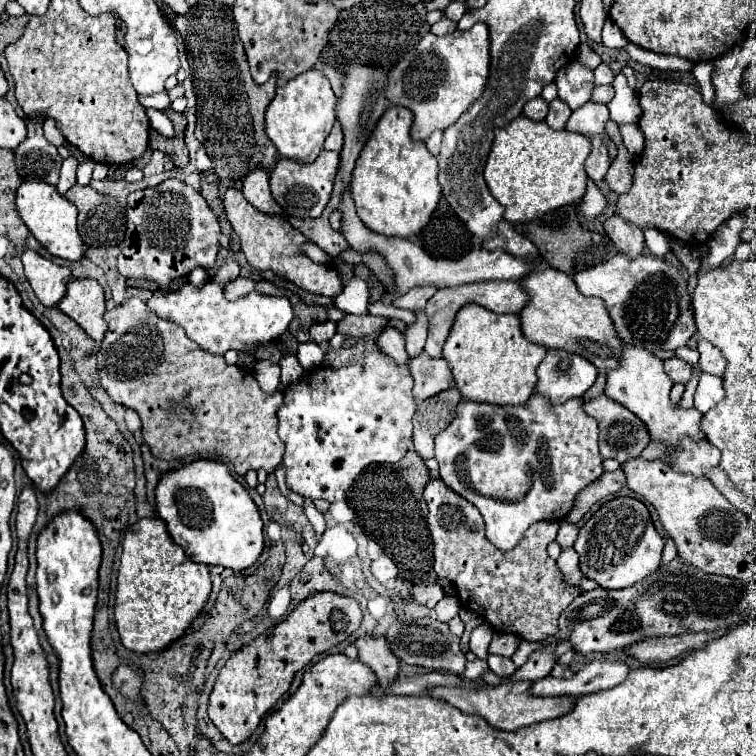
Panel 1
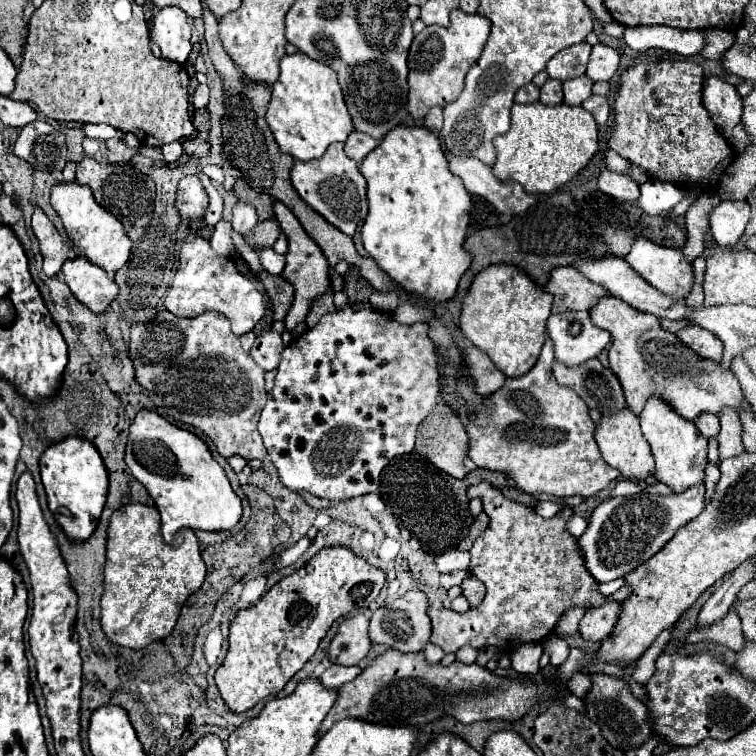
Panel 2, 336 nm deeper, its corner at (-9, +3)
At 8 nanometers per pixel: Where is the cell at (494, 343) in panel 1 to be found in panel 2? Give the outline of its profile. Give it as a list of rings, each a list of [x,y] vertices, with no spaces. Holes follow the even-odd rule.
[[[488,266],[482,270],[462,302],[460,330],[462,334],[486,352],[506,376],[526,374],[538,360],[540,348],[546,340],[546,320],[550,318],[552,296],[526,278],[518,266]]]

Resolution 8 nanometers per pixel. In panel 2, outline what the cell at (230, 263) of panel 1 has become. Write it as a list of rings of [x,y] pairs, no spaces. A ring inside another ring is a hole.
[[[238,200],[238,202],[234,204],[232,214],[234,214],[234,218],[232,218],[232,228],[234,228],[238,234],[242,234],[242,236],[248,234],[248,232],[256,226],[256,222],[258,222],[256,208],[254,208],[252,204],[248,204],[248,202],[242,202],[242,200]]]

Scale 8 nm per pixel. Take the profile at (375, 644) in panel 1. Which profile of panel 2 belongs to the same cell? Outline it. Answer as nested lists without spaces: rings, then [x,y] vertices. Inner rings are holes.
[[[364,614],[348,616],[340,622],[328,648],[328,660],[340,666],[356,666],[370,652],[368,618]]]

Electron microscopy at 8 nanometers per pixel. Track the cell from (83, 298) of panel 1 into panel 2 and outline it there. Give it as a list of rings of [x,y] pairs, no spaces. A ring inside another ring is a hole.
[[[84,256],[64,262],[62,272],[72,294],[96,314],[106,312],[106,308],[118,294],[114,274],[104,272]]]

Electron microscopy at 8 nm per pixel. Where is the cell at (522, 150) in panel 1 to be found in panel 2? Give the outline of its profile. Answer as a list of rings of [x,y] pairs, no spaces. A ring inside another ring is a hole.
[[[542,102],[514,104],[510,120],[512,120],[510,130],[494,138],[494,146],[496,146],[494,174],[500,180],[512,180],[512,182],[522,184],[524,190],[530,194],[550,194],[550,192],[560,190],[598,152],[598,126],[594,122],[594,116],[582,106],[566,106],[564,102],[558,106],[546,106]]]

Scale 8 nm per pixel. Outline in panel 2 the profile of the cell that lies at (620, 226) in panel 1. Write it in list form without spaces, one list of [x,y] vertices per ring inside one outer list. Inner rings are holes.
[[[610,168],[600,170],[598,188],[616,200],[638,200],[640,198],[638,182],[632,180],[628,174],[620,174]]]

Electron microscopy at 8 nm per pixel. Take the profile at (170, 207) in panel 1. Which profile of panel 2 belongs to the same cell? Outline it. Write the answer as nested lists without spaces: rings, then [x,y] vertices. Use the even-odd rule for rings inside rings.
[[[186,176],[180,180],[176,206],[184,220],[190,220],[194,216],[204,218],[204,212],[208,206],[208,194],[198,176]]]

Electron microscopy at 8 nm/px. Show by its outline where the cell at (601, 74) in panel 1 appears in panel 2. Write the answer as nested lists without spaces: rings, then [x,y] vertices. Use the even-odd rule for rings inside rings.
[[[596,44],[596,46],[592,46],[592,54],[588,60],[586,74],[594,82],[610,80],[618,70],[618,62],[620,62],[620,56],[614,48],[604,46],[604,44]]]

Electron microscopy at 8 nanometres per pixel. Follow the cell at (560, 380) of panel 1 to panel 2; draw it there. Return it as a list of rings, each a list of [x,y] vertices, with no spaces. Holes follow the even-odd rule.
[[[562,312],[548,320],[548,334],[554,342],[556,358],[568,366],[596,358],[610,342],[610,334],[594,326],[590,312]]]

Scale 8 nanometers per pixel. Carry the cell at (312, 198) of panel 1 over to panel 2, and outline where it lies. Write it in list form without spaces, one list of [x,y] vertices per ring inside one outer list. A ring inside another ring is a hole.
[[[334,142],[328,146],[326,154],[318,160],[310,162],[294,162],[294,168],[290,172],[292,184],[300,198],[314,208],[322,218],[326,218],[330,224],[334,224],[340,232],[354,236],[358,224],[368,214],[368,198],[366,198],[366,180],[358,170],[358,164],[346,156],[344,144]]]

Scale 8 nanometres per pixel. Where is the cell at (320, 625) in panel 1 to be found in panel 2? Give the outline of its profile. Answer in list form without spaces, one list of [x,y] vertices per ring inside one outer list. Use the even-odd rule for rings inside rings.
[[[328,546],[322,548],[318,556],[310,558],[300,570],[276,582],[254,606],[238,610],[230,624],[228,654],[222,666],[216,670],[216,686],[226,706],[232,712],[246,712],[262,698],[268,698],[268,694],[280,692],[286,682],[312,658],[332,622],[354,608],[370,604],[380,594],[384,582],[386,572],[356,556],[348,546]]]

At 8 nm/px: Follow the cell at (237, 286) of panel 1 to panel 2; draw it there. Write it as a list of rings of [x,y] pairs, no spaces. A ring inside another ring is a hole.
[[[274,202],[274,212],[276,212],[276,220],[282,228],[282,232],[286,234],[288,238],[288,254],[286,254],[286,268],[282,272],[282,276],[294,286],[296,290],[296,298],[294,298],[294,304],[290,308],[290,312],[286,314],[284,318],[284,326],[286,330],[292,330],[298,322],[304,322],[306,320],[306,314],[312,306],[312,302],[330,288],[330,278],[328,278],[328,262],[326,258],[322,256],[322,250],[316,246],[316,242],[304,232],[302,224],[298,222],[298,218],[282,204],[282,202]]]

